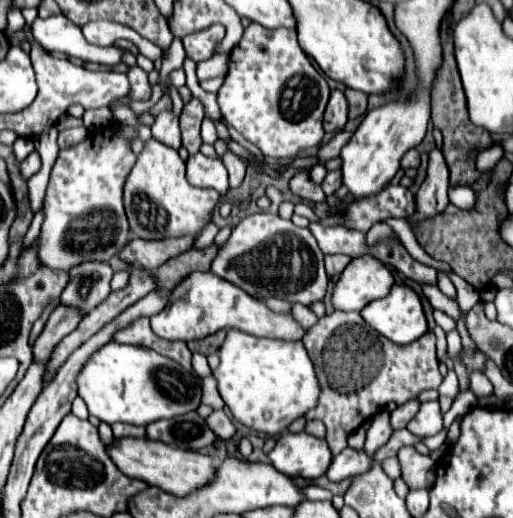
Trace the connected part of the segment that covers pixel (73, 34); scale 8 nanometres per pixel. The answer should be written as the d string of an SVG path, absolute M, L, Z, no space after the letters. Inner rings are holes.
M50 16L46 20L36 18L32 24L34 38L52 54L66 54L72 58L80 58L84 62L96 62L96 64L118 64L122 58L120 48L100 48L92 46L84 40L80 28L72 24L66 16Z

